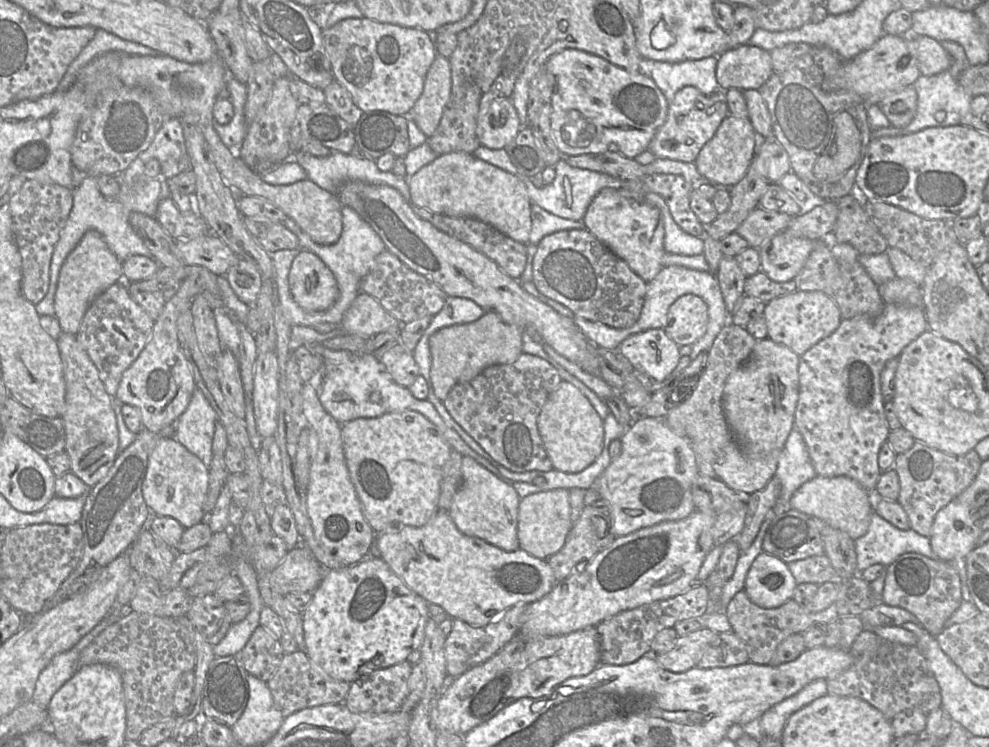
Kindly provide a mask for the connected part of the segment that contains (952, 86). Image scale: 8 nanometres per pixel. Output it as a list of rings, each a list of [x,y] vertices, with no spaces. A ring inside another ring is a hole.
[[[947,53],[952,58],[951,66],[947,70],[932,76],[920,75],[913,83],[912,86],[918,95],[917,112],[914,119],[906,127],[902,128],[903,135],[916,133],[929,127],[961,125],[962,118],[969,111],[972,97],[958,83],[958,77],[963,69],[959,66],[954,54]],[[939,111],[945,112],[945,119],[940,122],[935,118],[936,113]]]

